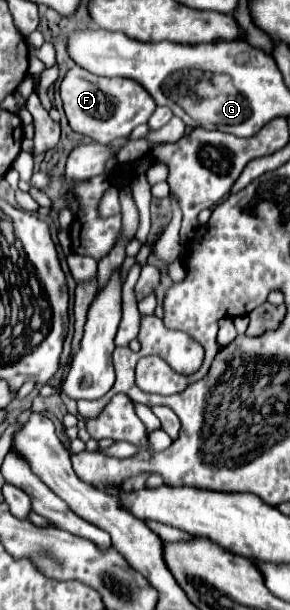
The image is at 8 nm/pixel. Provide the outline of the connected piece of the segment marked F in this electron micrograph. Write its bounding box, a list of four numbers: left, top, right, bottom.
[59,67,155,145]

